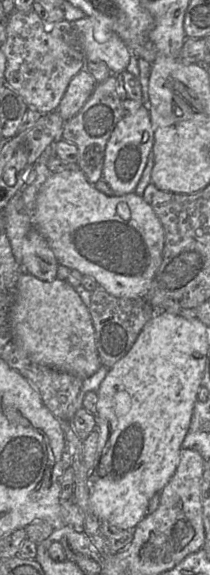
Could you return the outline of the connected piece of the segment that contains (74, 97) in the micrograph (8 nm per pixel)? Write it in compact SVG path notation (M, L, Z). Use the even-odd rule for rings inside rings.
M86 69L81 70L71 79L57 108L57 112L65 122L80 111L96 85L95 78Z

